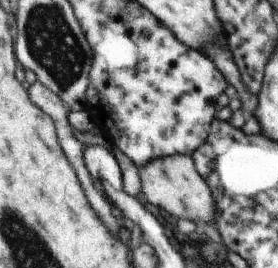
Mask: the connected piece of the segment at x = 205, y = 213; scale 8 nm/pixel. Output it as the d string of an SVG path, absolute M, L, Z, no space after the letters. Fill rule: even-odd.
M171 154L163 158L153 158L138 169L140 191L151 206L165 210L169 216L185 218L196 226L213 223L216 202L208 183L200 177L189 154Z

